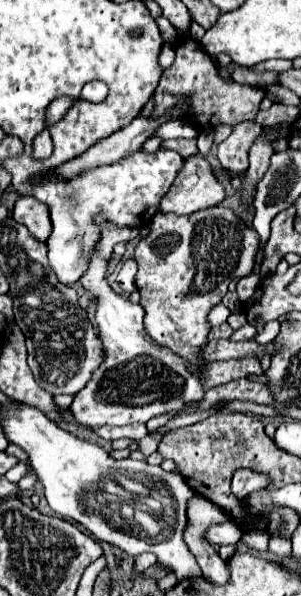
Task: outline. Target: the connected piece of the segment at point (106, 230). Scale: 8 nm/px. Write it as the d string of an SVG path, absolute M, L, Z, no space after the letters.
M95 215L93 223L99 227L99 241L95 245L95 249L87 255L87 269L81 275L79 283L81 287L91 293L95 297L95 325L99 327L99 343L103 347L103 361L101 365L93 371L91 379L87 381L87 385L81 389L81 393L73 395L73 403L71 403L71 421L67 425L77 425L83 429L97 429L103 425L129 425L129 423L147 423L151 417L167 413L167 411L177 411L181 409L185 403L189 401L199 401L203 399L203 389L201 383L197 381L197 377L189 371L187 363L183 357L171 353L169 349L157 345L143 329L143 309L141 305L133 305L129 299L123 299L121 295L117 295L109 283L107 283L107 265L109 265L109 257L113 253L113 247L117 243L121 243L123 239L133 239L139 235L139 229L129 229L129 227L119 227L115 223L111 223L107 217L103 215Z

